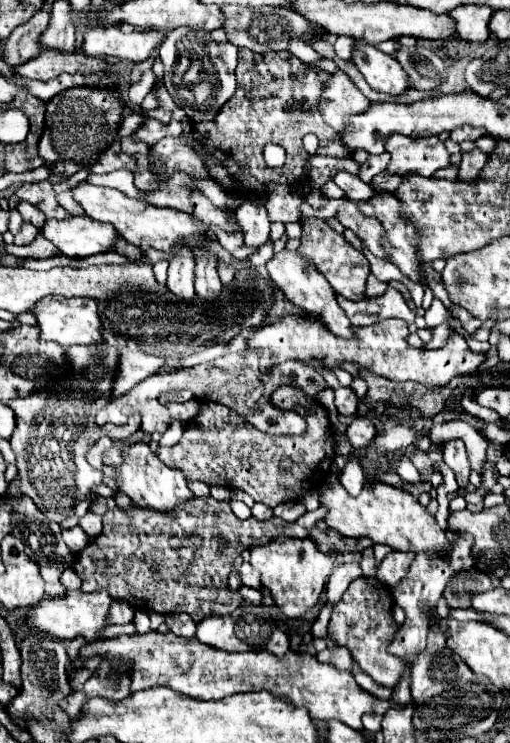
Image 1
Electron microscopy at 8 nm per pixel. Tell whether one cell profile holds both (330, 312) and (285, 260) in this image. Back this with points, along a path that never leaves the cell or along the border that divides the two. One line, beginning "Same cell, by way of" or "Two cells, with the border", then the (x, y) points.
Same cell, by way of (321, 291), (311, 286)

